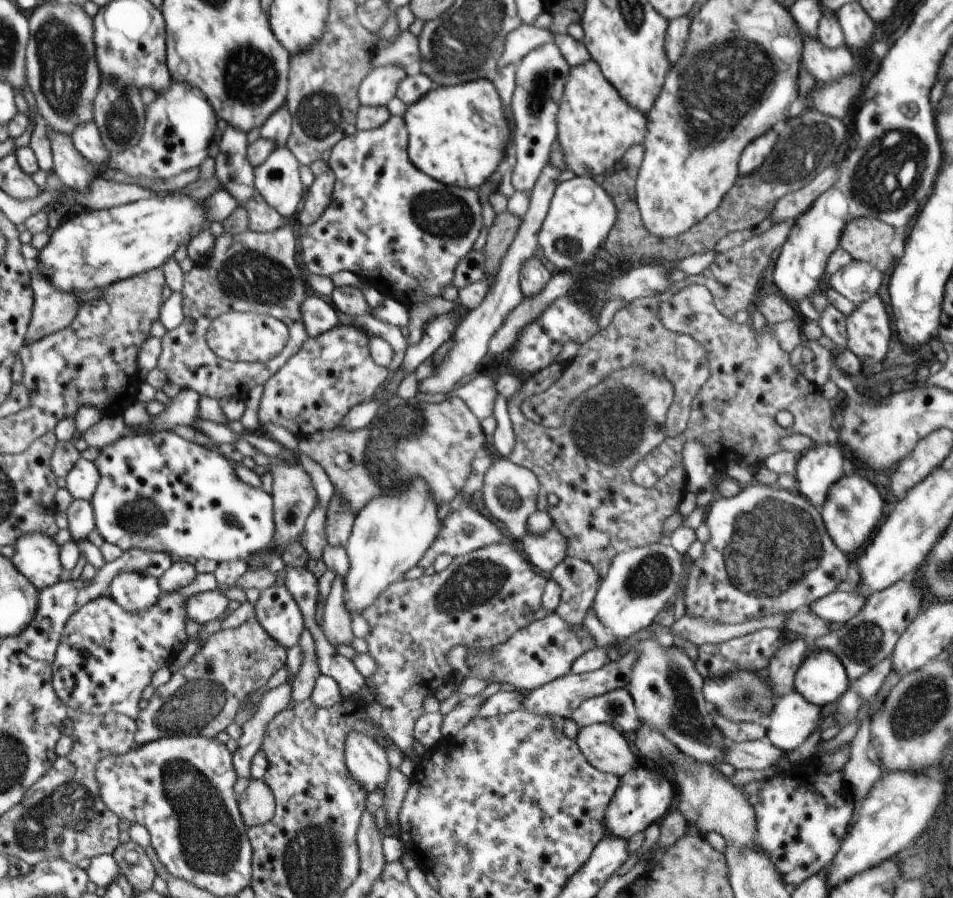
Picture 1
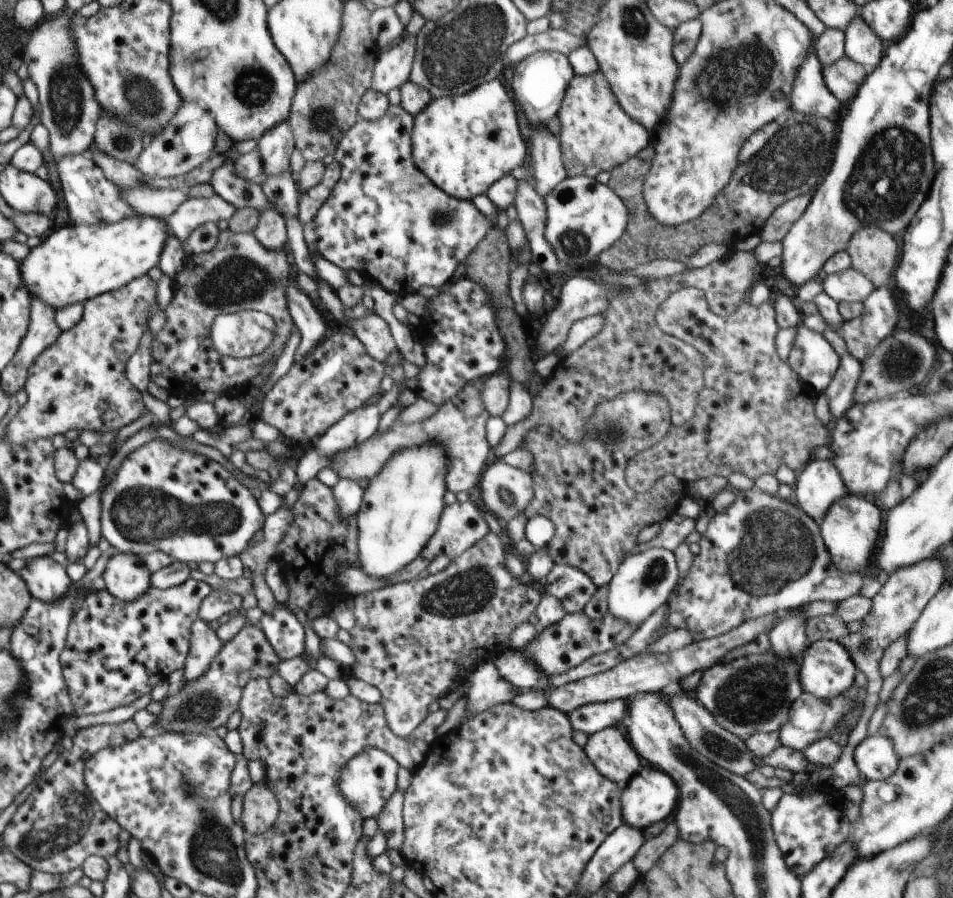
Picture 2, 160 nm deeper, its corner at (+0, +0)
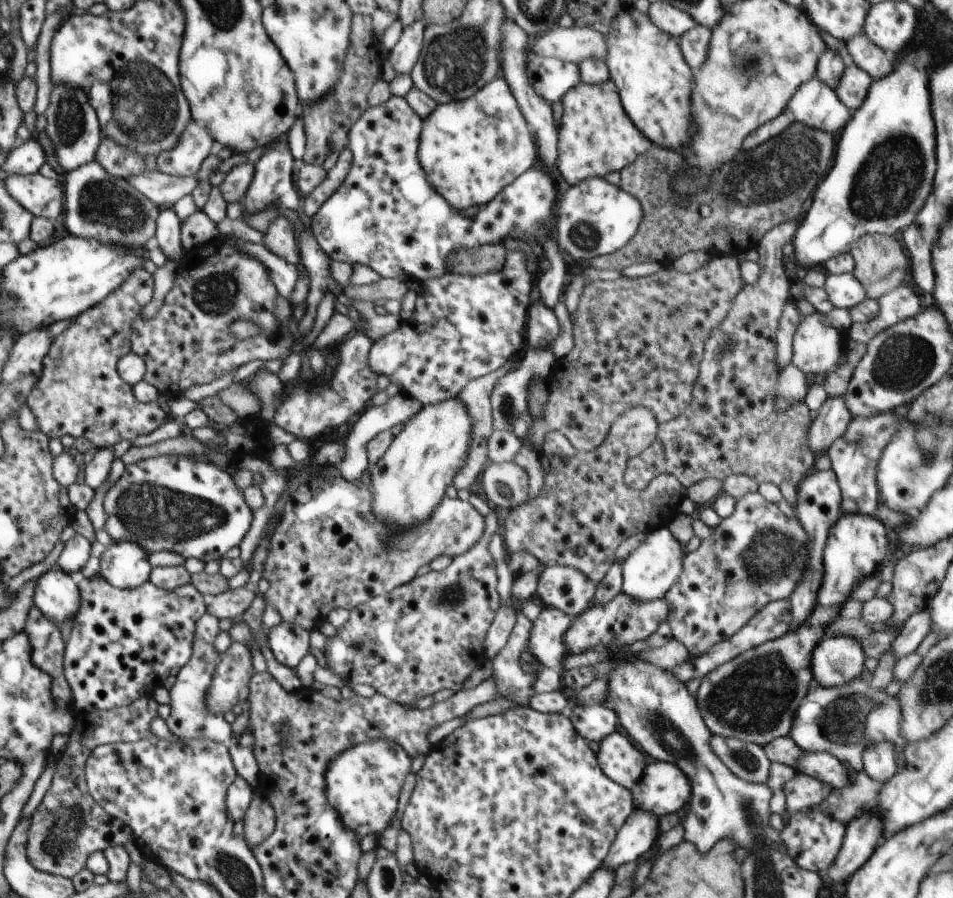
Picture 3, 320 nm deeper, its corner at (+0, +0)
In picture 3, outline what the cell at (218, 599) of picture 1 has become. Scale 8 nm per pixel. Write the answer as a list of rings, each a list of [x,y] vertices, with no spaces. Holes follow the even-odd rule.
[[[243,586],[212,596],[207,600],[207,612],[219,620],[233,620],[243,616],[256,598],[255,588]]]

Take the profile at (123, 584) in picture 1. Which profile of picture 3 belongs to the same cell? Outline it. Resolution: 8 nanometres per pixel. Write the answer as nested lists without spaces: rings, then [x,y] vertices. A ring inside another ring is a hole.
[[[114,541],[104,547],[99,556],[99,572],[112,586],[121,589],[133,589],[149,579],[152,566],[147,552],[132,541]]]

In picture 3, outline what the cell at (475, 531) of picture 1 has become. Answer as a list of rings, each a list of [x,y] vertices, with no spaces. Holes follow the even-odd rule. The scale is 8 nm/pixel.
[[[368,470],[355,481],[316,475],[291,492],[275,531],[269,536],[262,571],[263,578],[269,582],[268,590],[262,594],[263,601],[265,606],[273,606],[278,611],[282,621],[297,624],[308,632],[316,630],[335,607],[351,611],[372,597],[392,592],[394,588],[410,582],[417,570],[435,558],[446,555],[453,559],[464,554],[482,538],[485,531],[485,518],[469,501],[444,495],[427,521],[418,523],[417,527],[393,539],[393,534],[386,532],[385,526],[371,511],[372,499],[371,474]]]

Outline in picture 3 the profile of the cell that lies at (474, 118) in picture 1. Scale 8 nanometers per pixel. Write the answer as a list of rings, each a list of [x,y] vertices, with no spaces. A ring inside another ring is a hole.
[[[494,78],[467,99],[439,104],[430,116],[423,119],[418,147],[418,162],[428,180],[448,204],[457,211],[470,206],[488,204],[516,177],[538,163],[537,144],[519,104],[505,79]]]

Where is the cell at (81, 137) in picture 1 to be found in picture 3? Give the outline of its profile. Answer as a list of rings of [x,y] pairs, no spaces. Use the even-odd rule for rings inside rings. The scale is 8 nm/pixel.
[[[149,170],[144,171],[141,175],[129,177],[126,180],[128,180],[137,191],[140,191],[144,196],[146,196],[146,198],[149,198],[160,209],[173,207],[178,200],[183,196],[190,195],[192,190],[198,186],[198,178],[196,176],[172,176],[160,171],[150,172]]]

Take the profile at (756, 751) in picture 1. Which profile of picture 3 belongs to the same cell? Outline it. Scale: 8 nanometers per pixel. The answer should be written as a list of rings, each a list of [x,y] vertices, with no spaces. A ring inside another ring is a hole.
[[[801,752],[797,766],[794,766],[796,773],[809,775],[816,778],[832,788],[844,788],[849,785],[848,770],[844,768],[843,762],[832,756],[830,753],[809,753]]]

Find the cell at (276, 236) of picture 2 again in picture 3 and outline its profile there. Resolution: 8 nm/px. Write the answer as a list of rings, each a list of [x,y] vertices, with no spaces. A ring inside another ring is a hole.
[[[284,216],[273,220],[264,233],[265,247],[294,266],[301,266],[301,254],[293,224]]]

